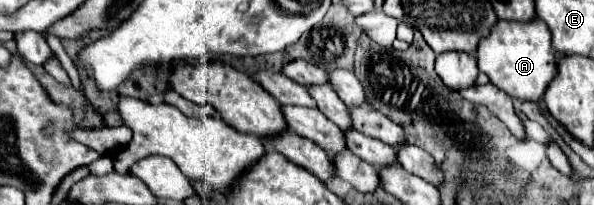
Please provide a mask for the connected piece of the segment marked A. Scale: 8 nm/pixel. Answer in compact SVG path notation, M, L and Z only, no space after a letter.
M539 17L525 23L497 19L497 23L491 27L491 33L477 45L477 61L479 71L483 71L497 89L521 101L537 101L557 73L557 57L551 47L551 33Z

